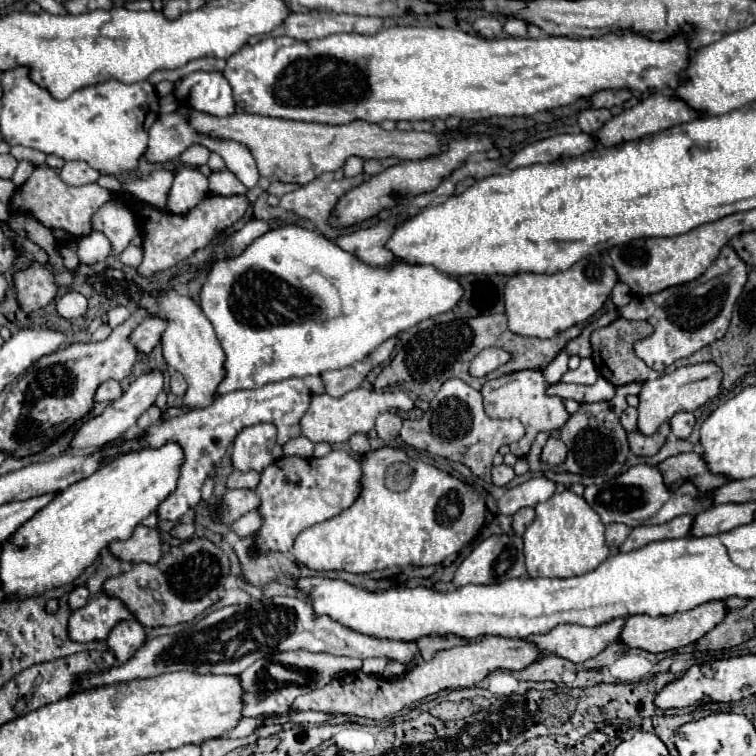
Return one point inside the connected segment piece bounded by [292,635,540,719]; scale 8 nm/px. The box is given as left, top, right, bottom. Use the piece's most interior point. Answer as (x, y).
(358, 693)

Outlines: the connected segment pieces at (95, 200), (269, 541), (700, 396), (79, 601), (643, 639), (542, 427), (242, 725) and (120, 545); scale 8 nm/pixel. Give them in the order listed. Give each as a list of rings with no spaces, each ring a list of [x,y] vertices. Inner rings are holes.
[[[42,165],[42,167],[36,167],[34,173],[30,175],[30,179],[22,187],[16,189],[14,199],[10,201],[10,205],[12,205],[14,211],[34,215],[48,229],[66,229],[76,239],[80,239],[80,237],[84,237],[92,231],[90,217],[108,199],[112,199],[112,193],[102,189],[100,185],[96,185],[96,183],[82,185],[82,187],[68,185],[60,179],[56,169]]]
[[[330,451],[328,455],[316,457],[282,457],[260,473],[260,483],[254,493],[260,497],[258,513],[262,517],[262,527],[256,531],[250,555],[270,551],[290,551],[296,535],[316,523],[322,523],[354,503],[358,497],[358,481],[362,469],[358,459],[350,457],[346,451]]]
[[[698,363],[680,367],[674,373],[666,373],[654,381],[644,381],[638,405],[638,431],[644,435],[654,435],[664,421],[670,421],[678,411],[696,411],[706,401],[720,393],[722,369],[716,363]]]
[[[76,587],[76,589],[68,595],[68,607],[70,607],[70,611],[76,611],[76,609],[84,607],[84,605],[88,603],[88,599],[90,599],[88,589],[86,589],[86,587]]]
[[[708,601],[704,605],[698,605],[690,611],[684,613],[674,613],[674,615],[660,615],[660,617],[650,617],[650,615],[630,615],[624,619],[624,627],[620,631],[620,641],[628,647],[644,649],[650,653],[664,653],[664,651],[674,651],[678,647],[684,647],[688,643],[698,641],[702,635],[706,635],[712,627],[716,627],[726,615],[726,607],[722,601]]]
[[[516,371],[516,373],[502,375],[498,379],[488,379],[482,385],[480,391],[482,391],[482,397],[484,397],[484,409],[486,409],[486,413],[490,417],[494,417],[494,419],[516,417],[526,427],[524,439],[510,445],[510,451],[516,457],[524,457],[530,451],[530,445],[534,443],[534,437],[540,431],[560,429],[568,421],[568,417],[570,417],[570,413],[566,411],[562,399],[546,395],[546,381],[542,377],[542,371]]]
[[[242,719],[232,731],[228,731],[224,737],[226,739],[238,739],[238,737],[246,737],[250,733],[254,733],[256,729],[262,727],[262,721],[264,719]]]
[[[138,525],[130,539],[126,541],[114,541],[110,543],[110,553],[128,563],[158,563],[162,557],[162,543],[158,529],[148,529],[144,525]]]

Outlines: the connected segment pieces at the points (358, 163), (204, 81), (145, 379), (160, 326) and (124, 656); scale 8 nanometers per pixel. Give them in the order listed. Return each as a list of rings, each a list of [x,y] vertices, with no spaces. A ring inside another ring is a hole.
[[[350,157],[344,165],[344,177],[354,177],[358,173],[362,173],[362,165],[364,165],[364,159],[358,159],[358,157]]]
[[[218,71],[190,73],[174,89],[174,95],[178,97],[180,105],[214,117],[230,117],[236,113],[232,87]]]
[[[152,369],[152,371],[148,371],[148,373],[142,373],[142,375],[128,387],[128,391],[126,391],[120,399],[116,399],[114,403],[110,403],[110,405],[104,409],[102,415],[98,415],[98,417],[94,417],[94,419],[88,419],[88,421],[82,425],[82,429],[76,433],[76,437],[74,437],[74,441],[72,441],[72,447],[74,447],[74,449],[86,449],[86,447],[94,449],[94,447],[100,447],[100,445],[104,445],[104,443],[108,443],[108,441],[118,439],[122,433],[126,433],[130,427],[136,425],[138,417],[154,403],[156,395],[158,395],[162,389],[164,389],[164,373],[162,373],[162,371]]]
[[[144,319],[130,335],[128,335],[128,341],[134,345],[136,351],[140,353],[150,353],[156,343],[160,341],[160,335],[164,331],[164,323],[160,319]]]
[[[128,619],[128,621],[120,621],[108,635],[106,643],[108,647],[114,651],[118,663],[126,663],[136,651],[138,647],[146,641],[146,633],[144,633],[144,627],[134,621],[134,619]]]

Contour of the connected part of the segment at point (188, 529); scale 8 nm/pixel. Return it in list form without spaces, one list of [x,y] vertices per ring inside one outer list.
[[[178,523],[172,531],[170,531],[172,537],[176,539],[182,539],[182,541],[188,541],[194,537],[194,525],[192,523]]]

